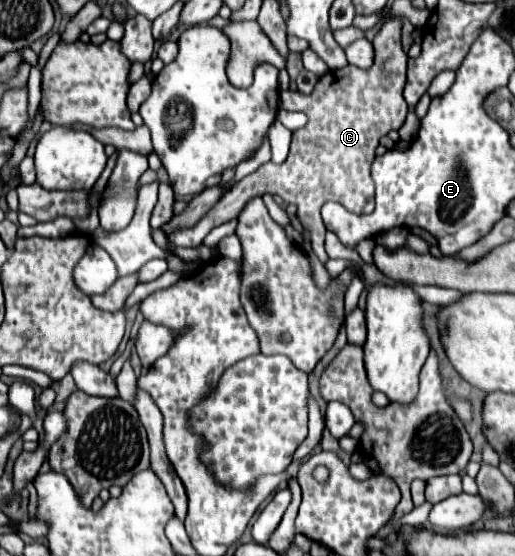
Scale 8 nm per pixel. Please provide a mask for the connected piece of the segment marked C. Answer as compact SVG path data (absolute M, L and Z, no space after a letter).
M389 19L377 31L373 39L373 67L359 69L347 65L343 69L327 71L309 95L281 91L281 107L287 111L301 111L309 119L303 129L293 131L289 157L281 165L261 165L255 173L235 183L195 227L181 229L167 241L179 247L199 247L213 227L235 219L251 199L269 193L279 195L285 203L297 205L297 219L311 233L313 251L319 261L325 263L327 253L323 249L325 225L321 219L321 207L327 201L335 201L353 213L373 211L375 187L371 181L371 163L375 159L375 149L379 139L393 129L397 131L407 115L407 103L403 99L407 55L401 47L401 25L401 19Z

